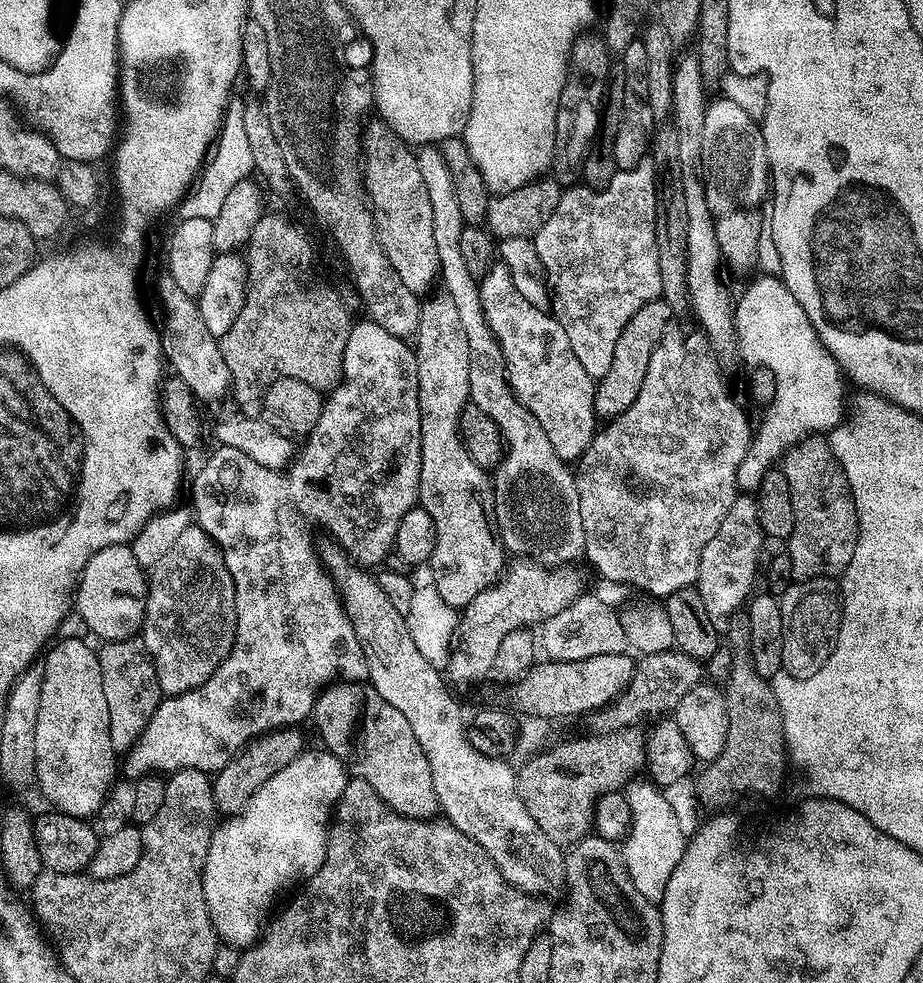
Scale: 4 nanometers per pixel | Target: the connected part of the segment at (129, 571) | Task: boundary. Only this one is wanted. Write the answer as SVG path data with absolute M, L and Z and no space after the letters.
M128 544L106 546L86 562L76 586L74 608L84 624L101 641L126 640L135 637L144 623L144 603L148 597L146 569L134 558Z

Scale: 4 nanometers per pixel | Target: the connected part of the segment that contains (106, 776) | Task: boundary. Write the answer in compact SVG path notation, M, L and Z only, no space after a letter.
M59 640L47 649L42 660L41 697L34 733L34 784L40 787L41 794L52 803L49 805L55 811L92 818L103 806L116 772L118 776L118 754L110 746L110 714L106 714L106 697L102 695L102 670L97 649L84 640Z

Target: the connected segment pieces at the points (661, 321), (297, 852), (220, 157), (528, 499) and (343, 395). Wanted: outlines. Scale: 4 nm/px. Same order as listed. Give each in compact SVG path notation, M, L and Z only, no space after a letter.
M663 299L651 300L646 306L642 306L642 310L638 310L638 314L634 314L634 318L630 318L630 322L626 322L626 326L622 326L622 334L614 345L614 356L610 361L610 368L606 370L604 376L599 377L595 381L594 410L597 417L611 418L613 416L621 416L632 405L634 398L638 398L638 390L642 386L642 378L646 378L646 366L650 366L650 358L654 354L657 344L665 339L666 332L664 332L664 327L667 326L668 320L671 321L672 319L673 314L670 306L666 306Z
M327 750L319 751L301 752L297 760L282 766L278 774L267 780L248 799L248 803L238 814L229 815L224 821L221 819L212 829L208 853L205 856L204 873L200 878L206 910L212 919L217 937L225 945L235 945L243 950L257 943L269 919L268 911L271 910L272 903L279 898L280 891L283 888L295 889L301 882L308 881L320 869L326 858L330 817L342 790L349 782L350 773L335 754Z
M239 94L233 95L224 110L224 122L220 125L220 134L216 137L214 151L205 163L194 187L185 195L178 205L180 220L186 218L206 218L215 220L218 210L222 210L222 201L226 194L239 180L249 177L253 173L253 155L250 154L249 139L245 133L244 112L246 102Z
M424 146L416 152L418 170L422 170L422 183L426 185L430 197L430 207L434 218L434 247L438 249L438 262L440 263L439 279L444 280L443 291L454 302L458 310L458 319L462 322L462 331L466 334L466 346L470 348L470 390L468 399L482 414L489 416L500 431L500 438L506 445L504 459L494 469L491 477L492 497L494 498L494 514L496 515L496 531L500 543L509 553L513 552L516 558L531 558L546 566L562 566L577 557L584 556L584 531L582 530L582 510L578 502L578 490L573 469L565 461L554 454L554 446L550 446L550 438L546 438L546 430L538 426L534 414L522 406L522 402L514 394L508 384L508 367L504 365L504 355L500 344L494 338L490 326L486 322L486 314L482 310L482 298L478 278L470 274L465 260L462 259L462 230L465 222L462 210L458 207L458 198L454 198L453 183L450 182L450 172L446 170L439 147Z
M363 322L364 324L353 323L348 330L346 338L346 354L344 355L344 379L331 389L330 395L325 399L324 412L320 415L320 420L314 426L304 442L304 447L308 449L308 464L316 464L318 466L318 476L322 478L332 478L332 476L340 476L340 482L344 480L344 488L350 494L362 494L362 496L374 496L374 500L378 500L378 508L388 512L388 520L392 516L392 520L397 524L401 520L402 515L406 514L408 509L415 507L419 501L420 482L421 482L421 412L418 406L418 378L416 377L416 354L410 347L408 340L400 340L397 336L386 334L386 330L382 330L382 326L371 322Z

